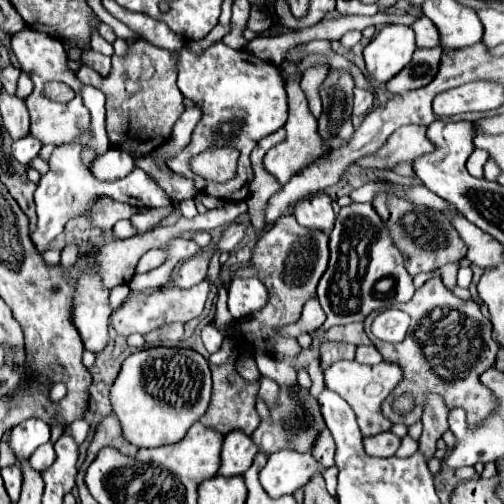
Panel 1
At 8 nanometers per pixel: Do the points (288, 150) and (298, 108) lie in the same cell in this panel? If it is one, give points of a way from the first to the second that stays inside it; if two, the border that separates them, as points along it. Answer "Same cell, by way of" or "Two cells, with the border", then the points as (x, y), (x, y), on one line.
Same cell, by way of (296, 127)

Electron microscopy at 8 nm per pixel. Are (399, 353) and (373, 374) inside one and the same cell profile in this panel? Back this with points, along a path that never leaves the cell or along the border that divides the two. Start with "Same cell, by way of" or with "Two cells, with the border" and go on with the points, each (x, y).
Two cells, with the border (384, 360), (398, 364), (403, 374), (400, 384), (382, 402), (382, 414), (392, 425)

